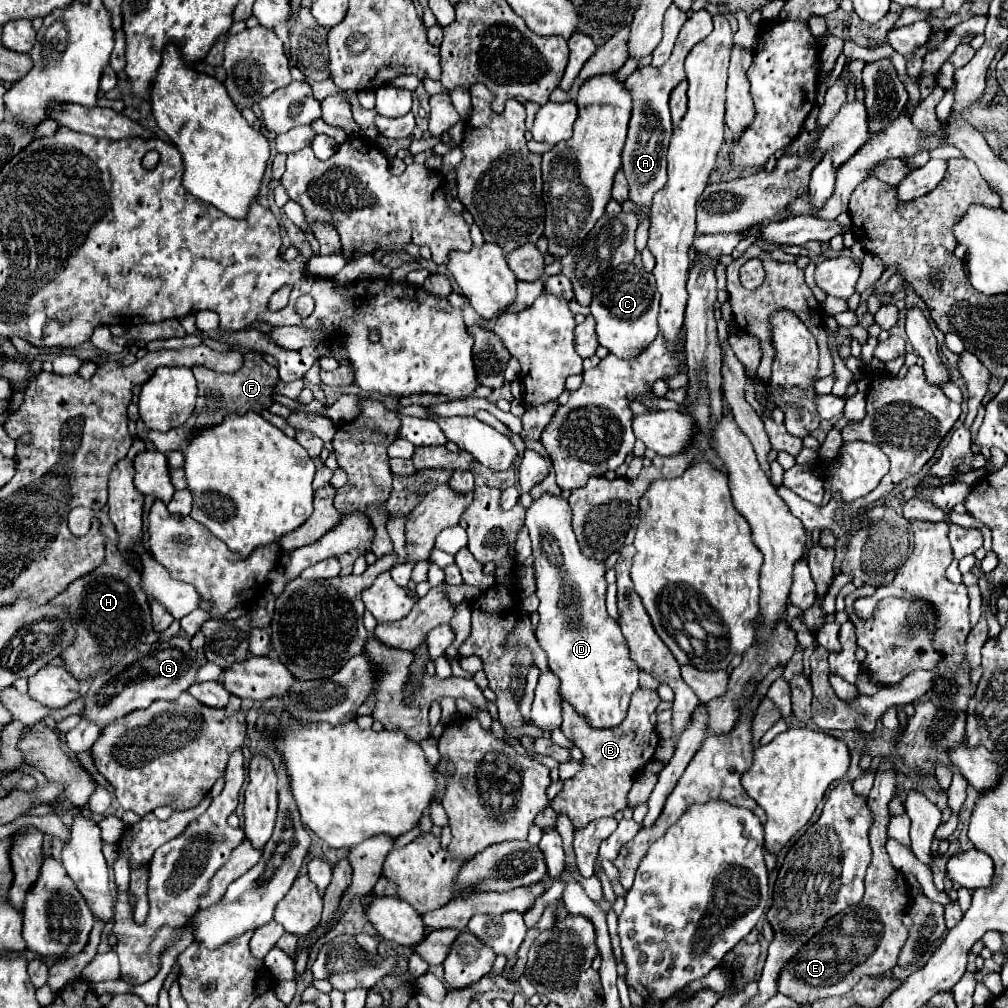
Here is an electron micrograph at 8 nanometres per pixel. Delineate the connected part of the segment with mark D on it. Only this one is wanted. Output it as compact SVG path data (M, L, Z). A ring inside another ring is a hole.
M542 495L526 511L526 527L532 539L532 557L536 571L536 595L540 599L540 621L536 627L536 639L548 655L548 667L560 677L560 695L568 701L578 715L594 729L618 727L628 713L630 699L638 689L638 667L630 657L626 637L620 625L610 619L606 611L606 563L594 557L586 557L580 551L576 535L570 527L570 505L562 497Z

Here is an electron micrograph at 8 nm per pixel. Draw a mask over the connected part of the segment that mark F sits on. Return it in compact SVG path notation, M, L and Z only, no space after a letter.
M259 352L245 353L243 366L235 373L216 373L212 369L206 369L204 365L194 365L192 371L198 381L198 401L196 401L198 421L194 429L218 425L230 413L246 413L250 409L260 413L274 403L272 393L274 393L274 383L278 381L278 369L268 365Z

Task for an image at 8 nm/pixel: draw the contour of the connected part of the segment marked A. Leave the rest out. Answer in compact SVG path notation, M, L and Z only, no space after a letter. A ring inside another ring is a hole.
M706 9L696 11L680 29L676 47L672 51L672 57L666 65L660 69L654 67L638 67L630 77L626 77L626 87L632 91L632 117L630 117L630 127L628 127L628 139L622 151L622 171L628 179L630 185L630 199L642 207L650 205L652 197L658 189L666 185L666 151L672 135L672 121L670 121L670 109L668 109L668 97L670 91L686 79L684 73L684 59L692 51L692 47L710 35L712 31L712 17Z

